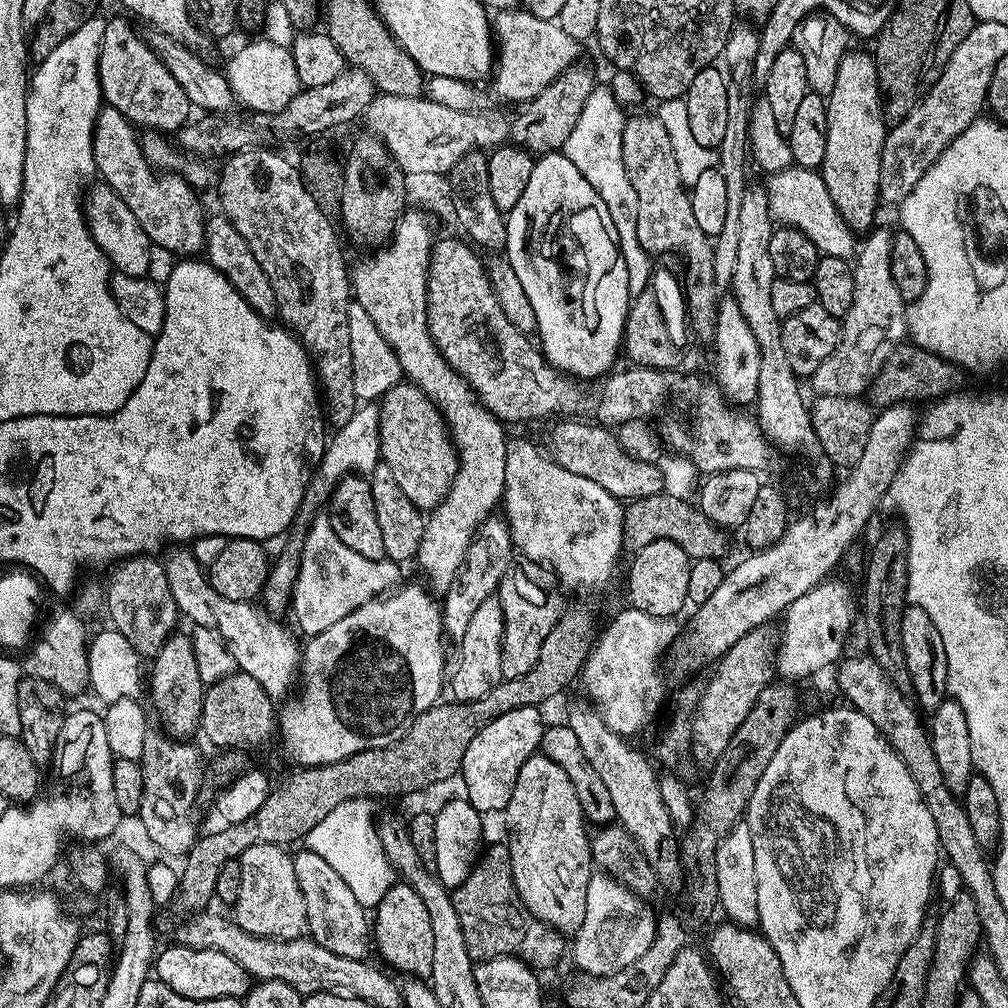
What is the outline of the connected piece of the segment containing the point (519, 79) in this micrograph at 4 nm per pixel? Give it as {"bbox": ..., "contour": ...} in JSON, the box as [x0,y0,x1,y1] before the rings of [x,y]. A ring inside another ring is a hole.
{"bbox":[490,6,581,100],"contour":[[[517,6],[499,9],[490,23],[498,45],[494,56],[494,75],[491,77],[492,88],[504,100],[532,100],[581,59],[581,41],[570,38],[556,20],[543,20]]]}

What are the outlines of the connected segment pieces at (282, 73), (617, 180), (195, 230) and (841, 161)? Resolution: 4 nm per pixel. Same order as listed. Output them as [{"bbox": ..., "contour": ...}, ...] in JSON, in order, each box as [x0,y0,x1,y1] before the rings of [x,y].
[{"bbox":[226,40,302,112],"contour":[[[256,40],[253,44],[242,45],[229,58],[226,75],[235,99],[252,112],[281,112],[302,89],[291,47],[284,45],[283,48],[272,40]]]},{"bbox":[562,86,654,297],"contour":[[[600,86],[593,87],[590,98],[586,98],[586,106],[582,106],[582,114],[578,114],[578,122],[574,125],[574,130],[570,130],[570,138],[566,138],[562,149],[564,155],[578,166],[582,178],[594,186],[598,198],[606,202],[606,210],[610,210],[610,218],[616,227],[616,237],[620,243],[620,253],[624,255],[626,262],[626,274],[628,275],[628,290],[633,297],[642,295],[645,288],[649,287],[650,281],[654,275],[654,267],[650,261],[649,253],[645,252],[642,245],[638,242],[637,221],[638,221],[638,197],[634,192],[630,180],[627,178],[626,167],[622,160],[622,132],[626,119],[625,109],[614,98],[611,87]]]},{"bbox":[92,106,206,258],"contour":[[[107,106],[101,107],[99,116],[96,117],[96,122],[92,130],[92,162],[95,168],[95,171],[100,172],[99,179],[103,181],[103,183],[109,184],[115,192],[120,195],[122,198],[122,202],[126,202],[126,206],[130,206],[130,214],[134,214],[134,218],[138,218],[138,226],[142,226],[142,230],[146,230],[146,234],[148,235],[148,239],[152,241],[153,245],[157,249],[165,248],[168,252],[173,252],[176,255],[176,258],[192,258],[197,255],[196,252],[205,247],[204,243],[204,225],[206,223],[206,211],[204,212],[204,208],[200,205],[200,200],[198,197],[197,189],[193,188],[191,184],[188,184],[187,181],[179,174],[162,174],[166,176],[159,176],[158,173],[152,169],[152,164],[150,161],[144,157],[144,148],[140,145],[140,140],[136,137],[137,129],[134,127],[132,121],[125,118],[116,108],[110,108]]]},{"bbox":[818,50,886,234],"contour":[[[849,50],[838,66],[834,90],[826,97],[826,158],[818,170],[846,226],[855,234],[873,231],[880,199],[880,167],[886,135],[876,62],[871,55]]]}]

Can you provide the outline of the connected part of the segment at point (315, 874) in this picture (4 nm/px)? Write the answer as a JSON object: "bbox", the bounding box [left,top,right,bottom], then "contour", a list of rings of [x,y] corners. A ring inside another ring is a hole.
{"bbox":[292,850,371,959],"contour":[[[301,850],[292,856],[294,875],[298,877],[298,886],[302,886],[302,899],[306,901],[307,935],[316,940],[326,950],[342,954],[344,958],[365,959],[370,952],[371,933],[367,911],[351,893],[350,886],[342,882],[342,877],[330,862],[318,858],[318,854]]]}

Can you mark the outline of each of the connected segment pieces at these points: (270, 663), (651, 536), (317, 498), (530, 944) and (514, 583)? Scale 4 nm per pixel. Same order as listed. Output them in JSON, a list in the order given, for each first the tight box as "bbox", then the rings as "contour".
[{"bbox":[162,546,302,700],"contour":[[[184,546],[171,547],[162,562],[177,611],[197,627],[215,629],[233,654],[237,669],[257,679],[268,696],[279,700],[291,688],[295,678],[297,681],[302,662],[299,642],[297,644],[291,632],[276,621],[279,619],[251,601],[233,602],[218,594],[210,586],[203,565],[200,566],[197,558],[188,550]]]},{"bbox":[624,491,728,561],"contour":[[[666,491],[631,501],[624,510],[625,549],[639,550],[650,546],[650,542],[669,540],[682,546],[691,561],[723,557],[723,552],[728,548],[728,540],[724,537],[727,535],[712,524],[699,507],[688,507],[689,501],[672,497]]]},{"bbox":[300,402,380,518],"contour":[[[364,402],[357,407],[354,418],[350,422],[339,425],[331,433],[330,439],[324,446],[324,457],[319,460],[313,473],[312,480],[300,504],[300,516],[311,518],[321,511],[328,503],[328,497],[336,489],[336,483],[342,478],[353,474],[370,474],[380,458],[380,405],[376,402]]]},{"bbox":[451,842,566,970],"contour":[[[500,842],[500,844],[494,844],[490,847],[488,845],[481,851],[477,861],[472,866],[472,873],[466,878],[466,882],[462,882],[462,886],[451,889],[452,900],[454,909],[458,912],[458,919],[462,926],[462,933],[465,934],[466,950],[469,952],[469,957],[473,962],[479,962],[482,960],[489,960],[495,956],[514,956],[518,960],[523,960],[526,964],[530,965],[533,969],[539,970],[539,968],[552,968],[559,962],[563,956],[566,956],[566,946],[564,950],[564,940],[566,940],[565,933],[557,932],[555,928],[551,928],[546,922],[539,920],[534,914],[530,914],[530,910],[524,907],[520,902],[520,895],[518,890],[514,886],[514,878],[512,877],[512,871],[510,870],[510,854],[508,853],[507,843]]]},{"bbox":[498,555,562,679],"contour":[[[517,555],[501,578],[498,599],[502,606],[504,629],[502,630],[502,674],[504,679],[518,678],[538,662],[538,654],[542,650],[542,642],[546,642],[546,634],[554,630],[554,622],[558,622],[562,611],[560,596],[548,585],[544,577],[545,569],[535,560]]]}]

